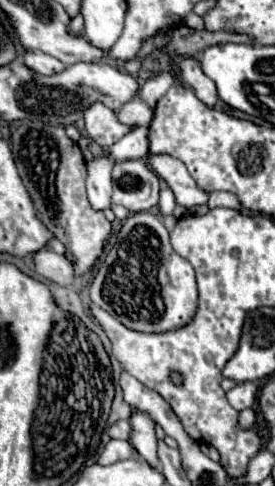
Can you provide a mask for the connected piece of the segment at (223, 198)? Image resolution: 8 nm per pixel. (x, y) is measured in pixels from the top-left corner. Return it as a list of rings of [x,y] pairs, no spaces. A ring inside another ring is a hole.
[[[213,191],[209,195],[209,201],[207,205],[213,209],[213,207],[231,207],[231,209],[241,209],[241,203],[237,201],[237,197],[233,193],[225,193],[225,191]]]

